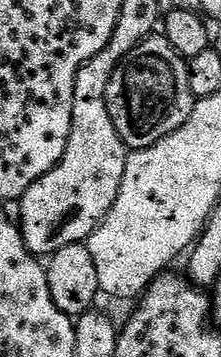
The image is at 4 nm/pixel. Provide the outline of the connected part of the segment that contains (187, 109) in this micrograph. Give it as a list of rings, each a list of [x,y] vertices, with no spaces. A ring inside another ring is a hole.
[[[161,33],[150,35],[135,49],[131,49],[127,57],[123,57],[115,73],[111,73],[105,100],[111,121],[126,148],[138,151],[155,145],[179,129],[187,117],[191,117],[195,100],[187,85],[188,72],[186,60],[171,49]]]

